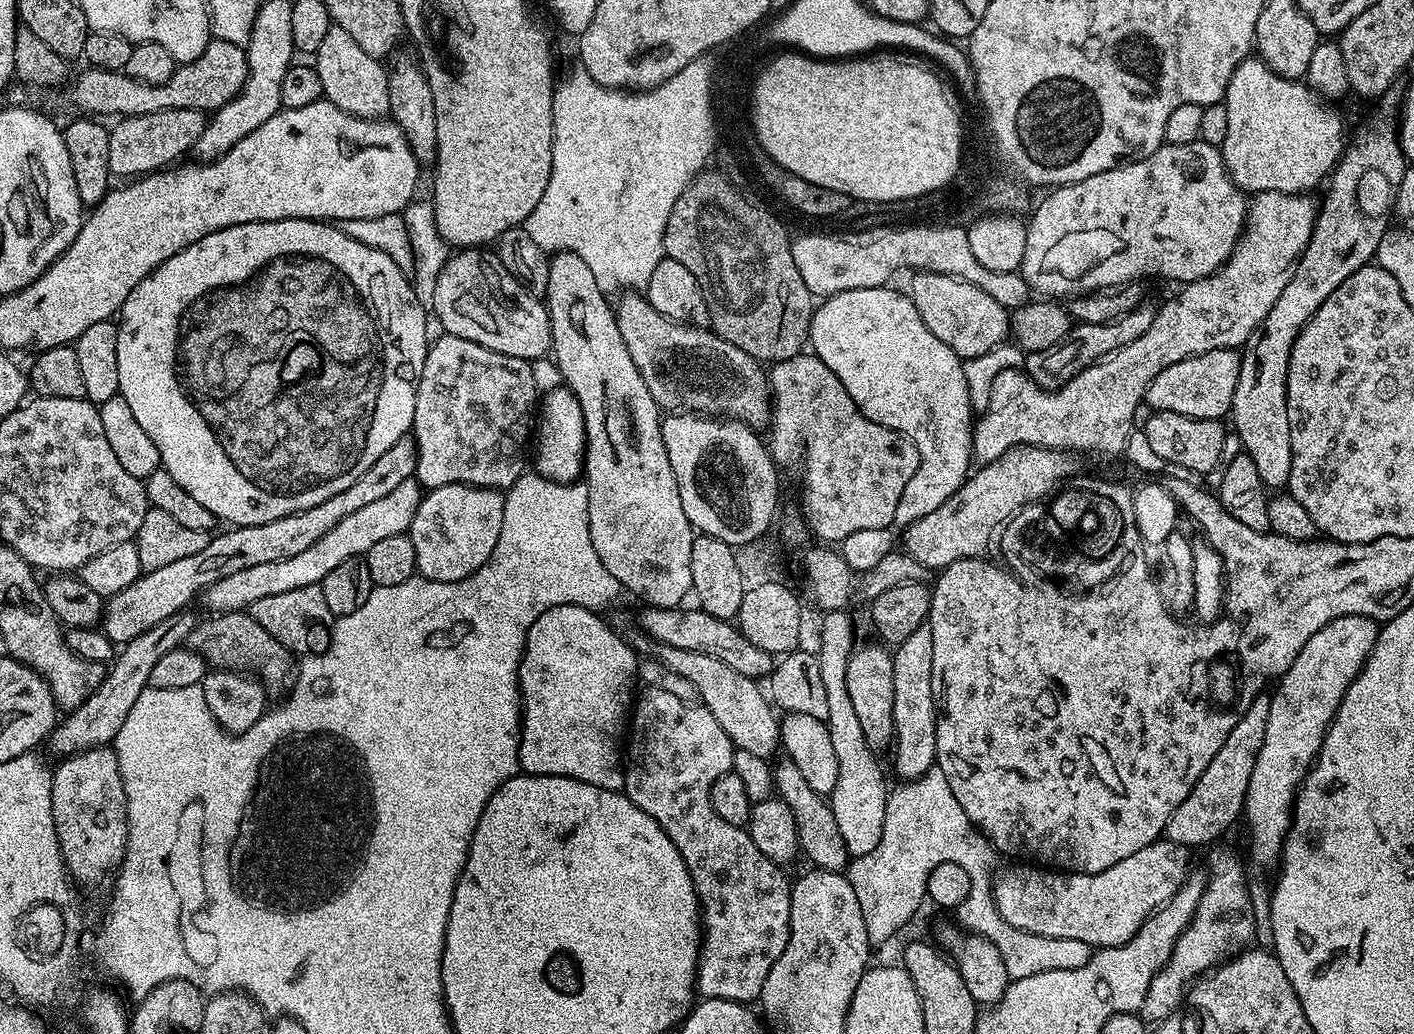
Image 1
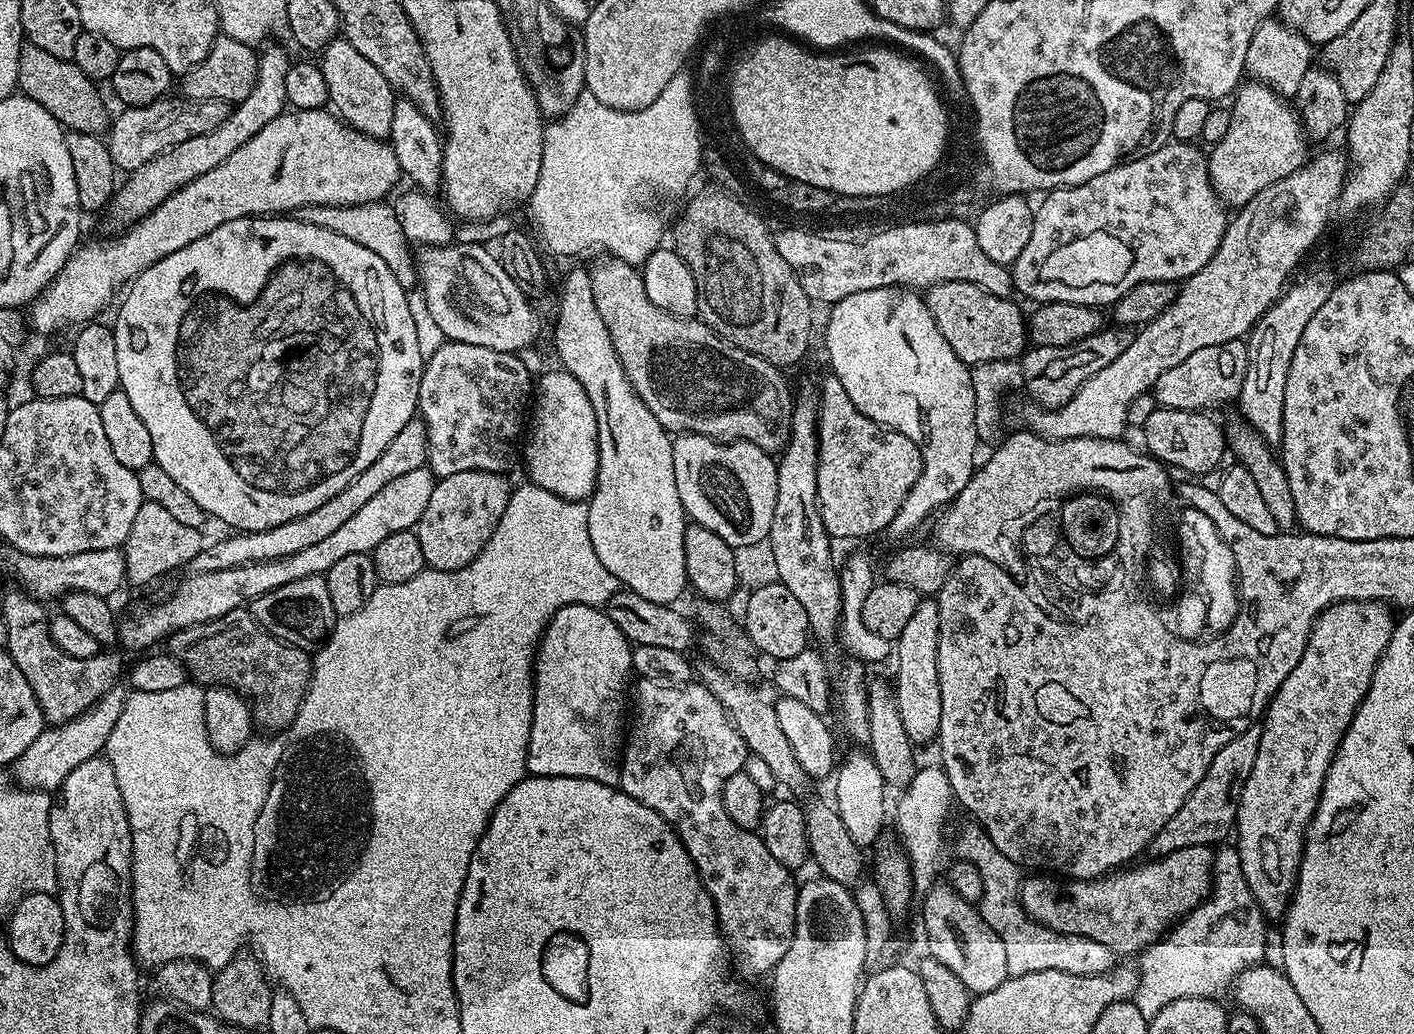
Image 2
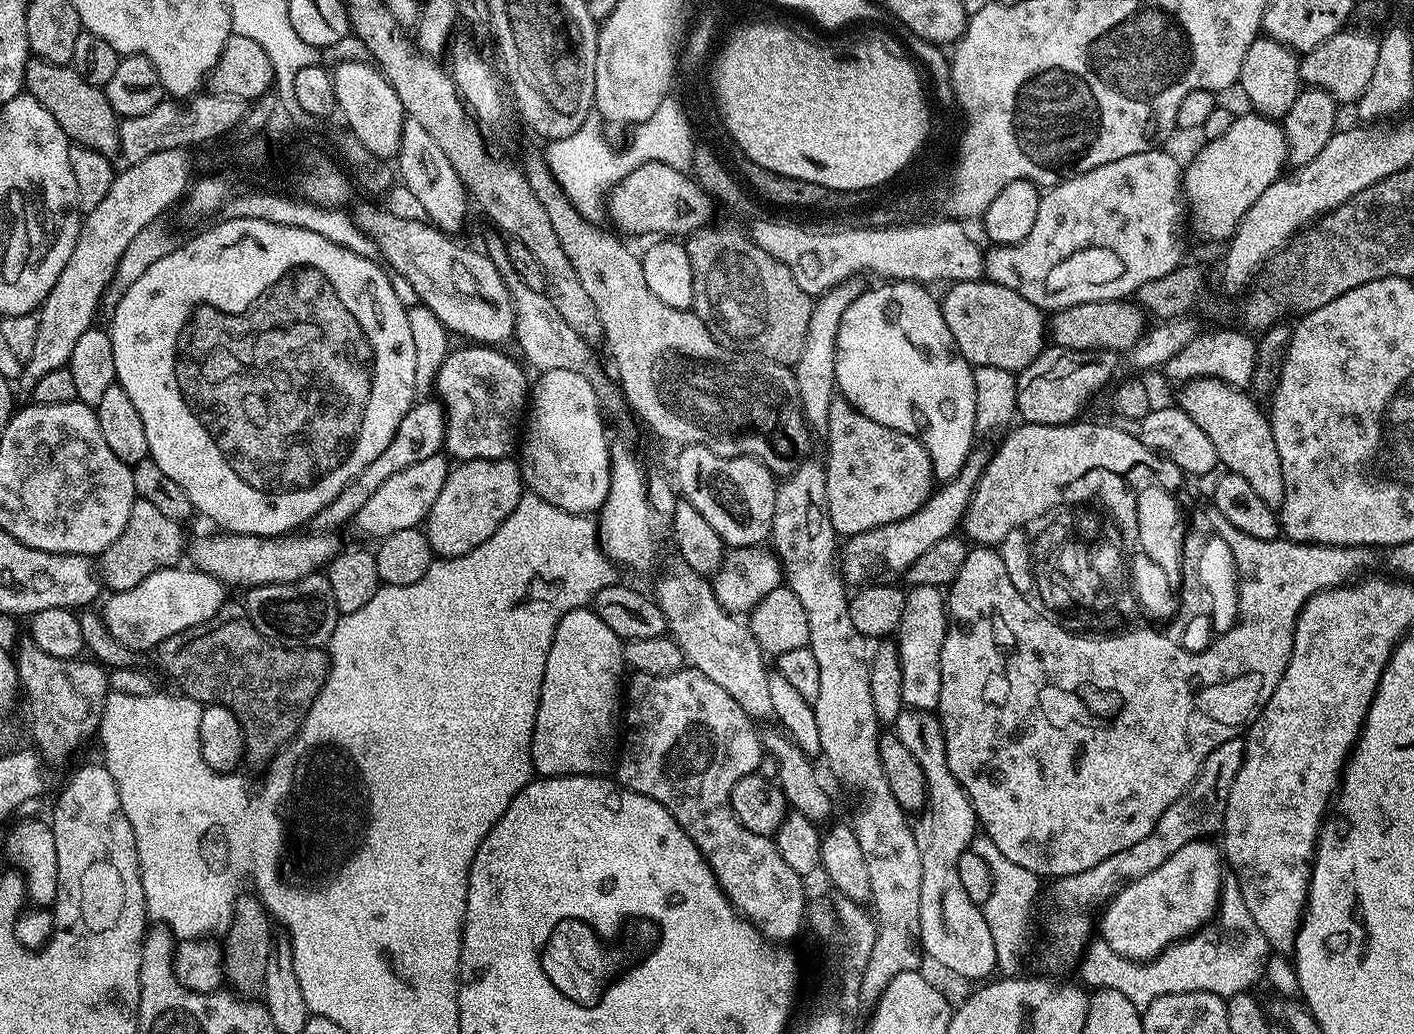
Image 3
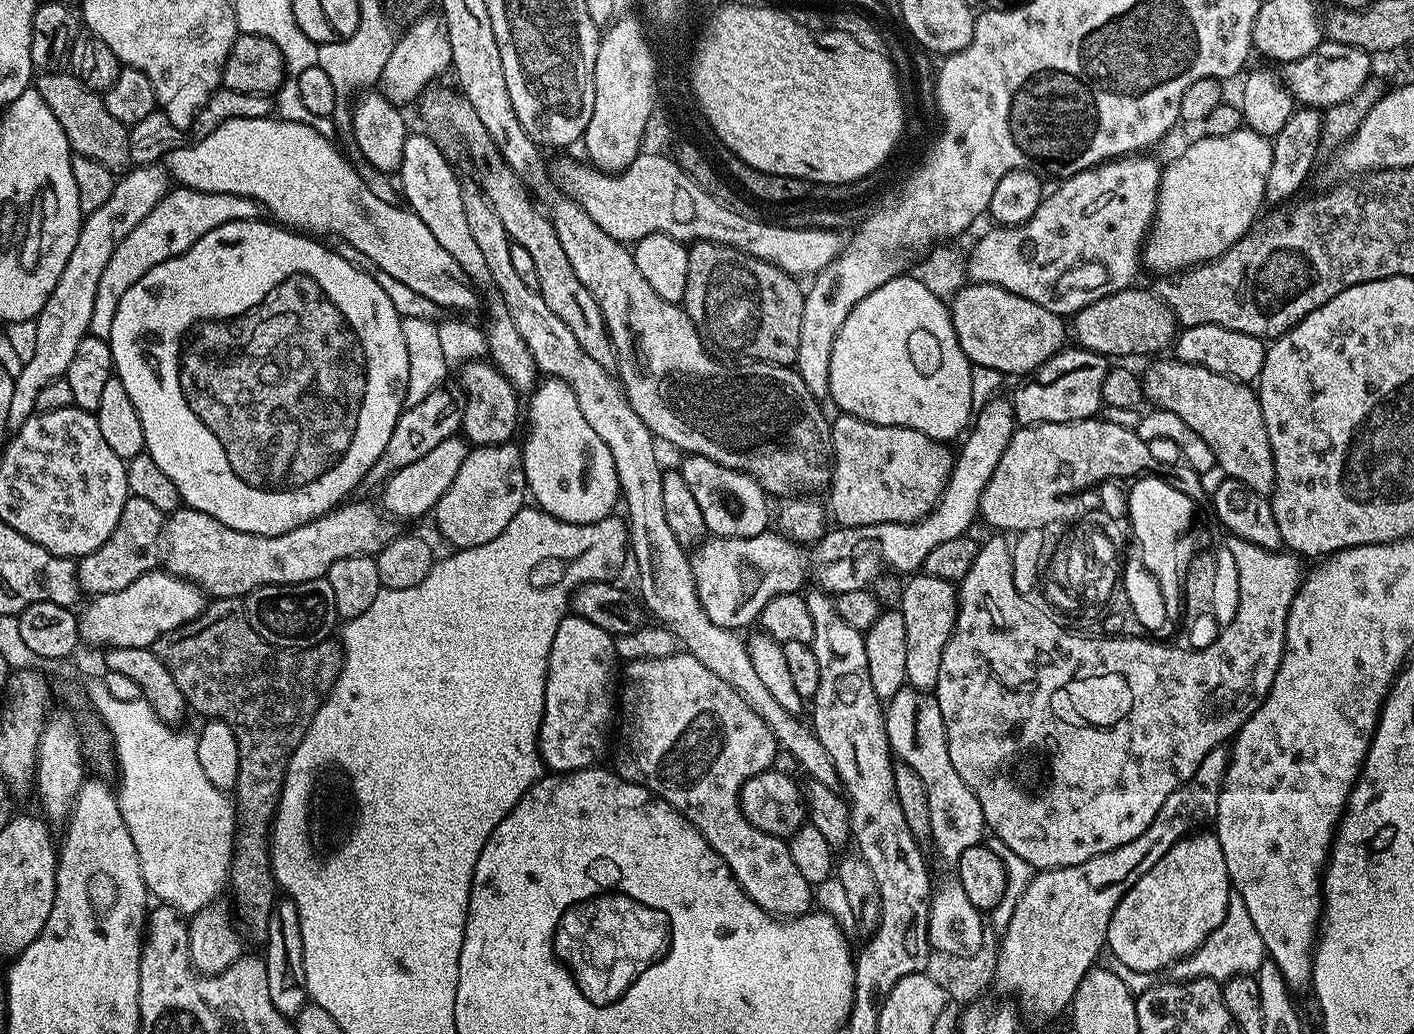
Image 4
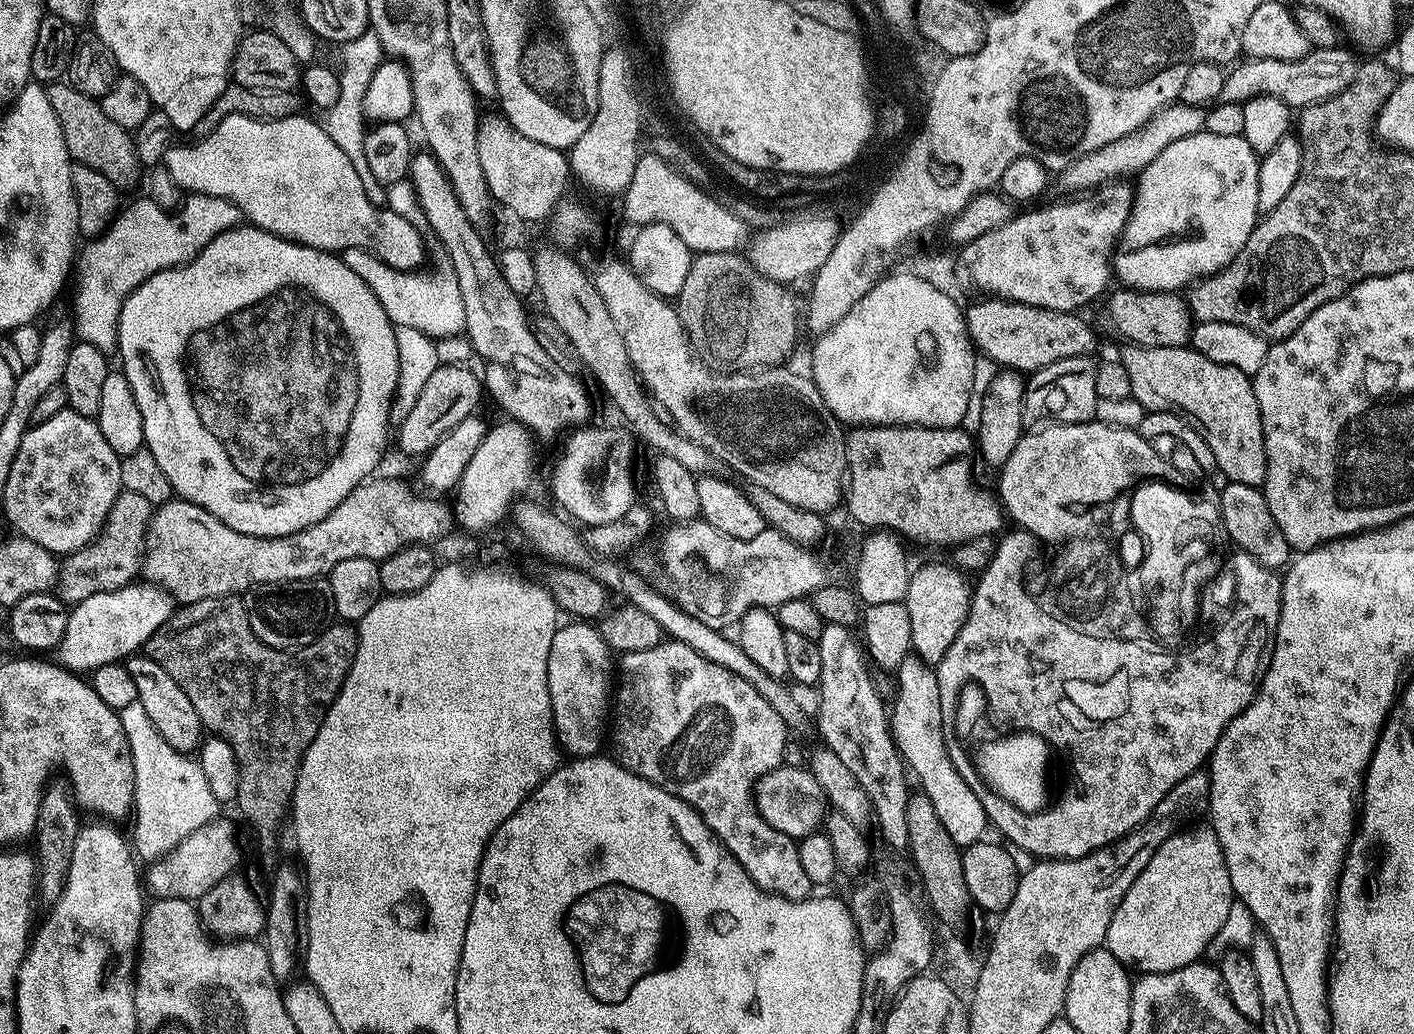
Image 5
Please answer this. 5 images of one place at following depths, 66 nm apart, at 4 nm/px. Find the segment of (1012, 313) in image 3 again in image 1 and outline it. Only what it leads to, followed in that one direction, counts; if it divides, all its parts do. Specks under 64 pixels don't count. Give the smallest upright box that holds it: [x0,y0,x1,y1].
[910,272,1009,361]

